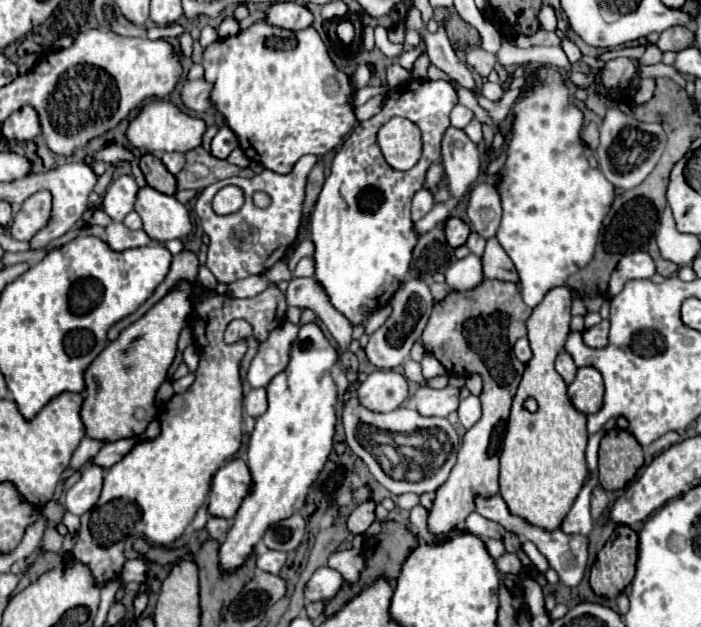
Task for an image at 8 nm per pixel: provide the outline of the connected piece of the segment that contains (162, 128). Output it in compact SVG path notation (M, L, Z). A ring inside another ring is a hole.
M158 100L158 102L146 104L140 110L140 114L130 122L126 136L128 136L128 142L130 142L132 148L144 150L144 152L152 152L152 154L160 156L164 152L186 154L188 150L198 148L202 144L204 132L206 132L206 122L202 118L196 118L196 116L190 116L190 114L182 112L172 102Z

